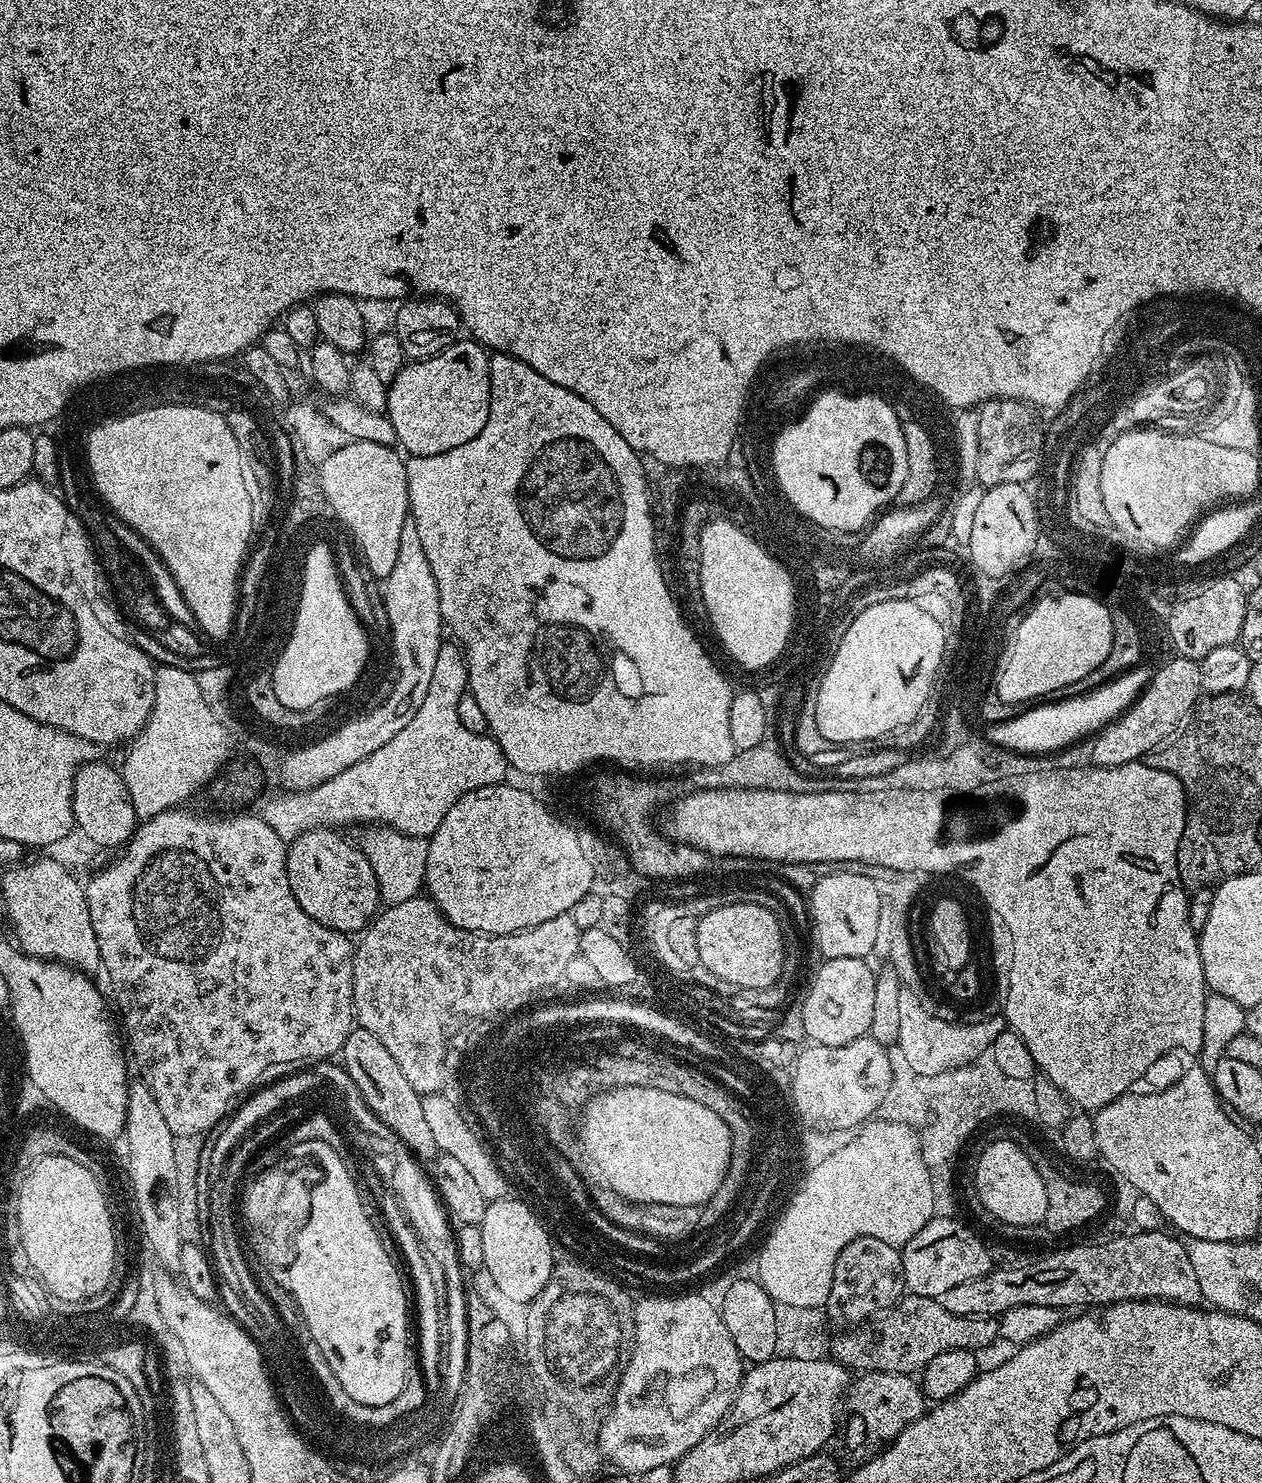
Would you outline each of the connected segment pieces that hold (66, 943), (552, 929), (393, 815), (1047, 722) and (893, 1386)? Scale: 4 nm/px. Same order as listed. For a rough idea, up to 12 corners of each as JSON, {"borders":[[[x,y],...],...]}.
{"borders":[[[52,857],[2,880],[17,945],[101,967],[85,887]],[[424,894],[352,954],[355,1023],[421,1094],[564,980],[571,914],[454,926]],[[459,643],[388,748],[258,814],[291,842],[336,824],[430,837],[510,769],[458,719]],[[1139,670],[1094,696],[1029,707],[984,738],[1020,754],[1099,732],[1142,693]],[[866,1372],[846,1393],[844,1444],[856,1462],[884,1451],[926,1411],[903,1372]]]}

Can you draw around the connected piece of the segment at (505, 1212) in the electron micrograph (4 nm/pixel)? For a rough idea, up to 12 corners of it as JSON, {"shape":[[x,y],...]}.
{"shape":[[523,1199],[491,1201],[483,1269],[529,1305],[552,1276],[553,1237]]}

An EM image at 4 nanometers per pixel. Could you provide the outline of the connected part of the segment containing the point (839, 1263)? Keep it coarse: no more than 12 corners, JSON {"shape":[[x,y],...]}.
{"shape":[[854,1238],[834,1262],[826,1316],[863,1324],[898,1299],[890,1246]]}

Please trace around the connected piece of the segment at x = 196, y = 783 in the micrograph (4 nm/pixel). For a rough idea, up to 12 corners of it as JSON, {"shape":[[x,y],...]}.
{"shape":[[159,665],[122,775],[137,821],[207,789],[225,735],[197,673]]}

